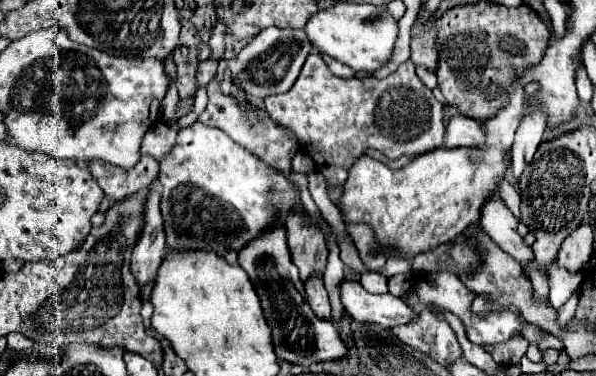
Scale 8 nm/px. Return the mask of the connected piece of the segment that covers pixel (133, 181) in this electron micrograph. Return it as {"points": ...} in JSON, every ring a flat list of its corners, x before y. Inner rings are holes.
{"points":[[141,156,131,170,125,170,103,160,91,160,87,162,87,170,109,200,121,200,135,192,147,190,149,184,157,178,159,164,151,156]]}

